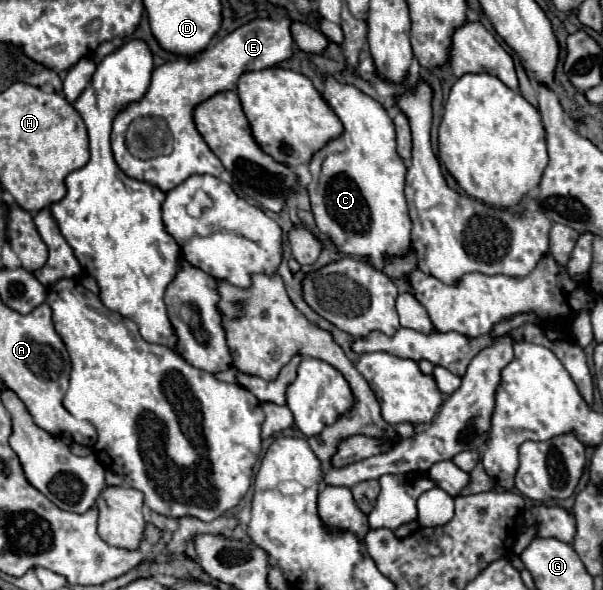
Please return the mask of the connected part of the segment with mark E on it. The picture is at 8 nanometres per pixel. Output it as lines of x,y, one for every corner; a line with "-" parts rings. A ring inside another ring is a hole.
282,16
280,20
272,20
272,18
250,20
250,22
242,24
240,28
236,28
234,32
230,32
220,42
208,46
200,56
180,58
180,60
166,62
160,68
156,68
152,72
152,82
150,82
146,96
140,102
126,106
112,124
112,152
114,152
118,166
130,178
150,182
164,192
170,192
182,180
186,180
188,176
194,176
194,174
220,176
224,172
224,166
214,156
214,152
208,148
208,144
204,142
200,132
196,130
194,108
218,92
234,90
238,78
244,72
272,68
272,66
278,66
278,64
286,62
288,58
292,58
292,48
294,48
294,38
292,38
292,30
290,30
292,22
294,20
290,16
-
142,116
162,116
164,120
168,120
170,132
174,136
174,152
170,156
158,156
158,158
150,158
150,160
138,160
138,158
130,156
130,152
126,150
126,144
124,144
124,134
126,134
128,124

